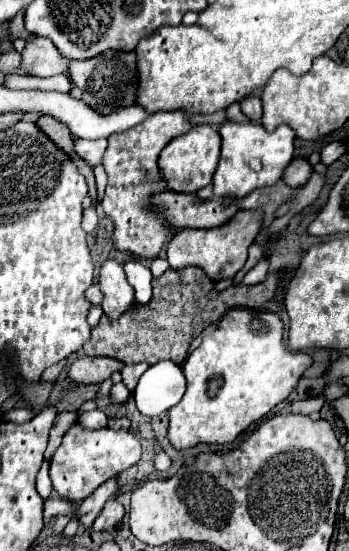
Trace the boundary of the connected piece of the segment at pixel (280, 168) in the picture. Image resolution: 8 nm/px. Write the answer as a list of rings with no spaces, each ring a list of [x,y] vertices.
[[[225,121],[221,133],[221,159],[213,175],[213,191],[217,197],[235,195],[237,199],[249,195],[253,189],[273,185],[281,179],[285,167],[293,159],[295,133],[289,125],[279,125],[275,131],[267,131],[261,123],[233,123]]]

